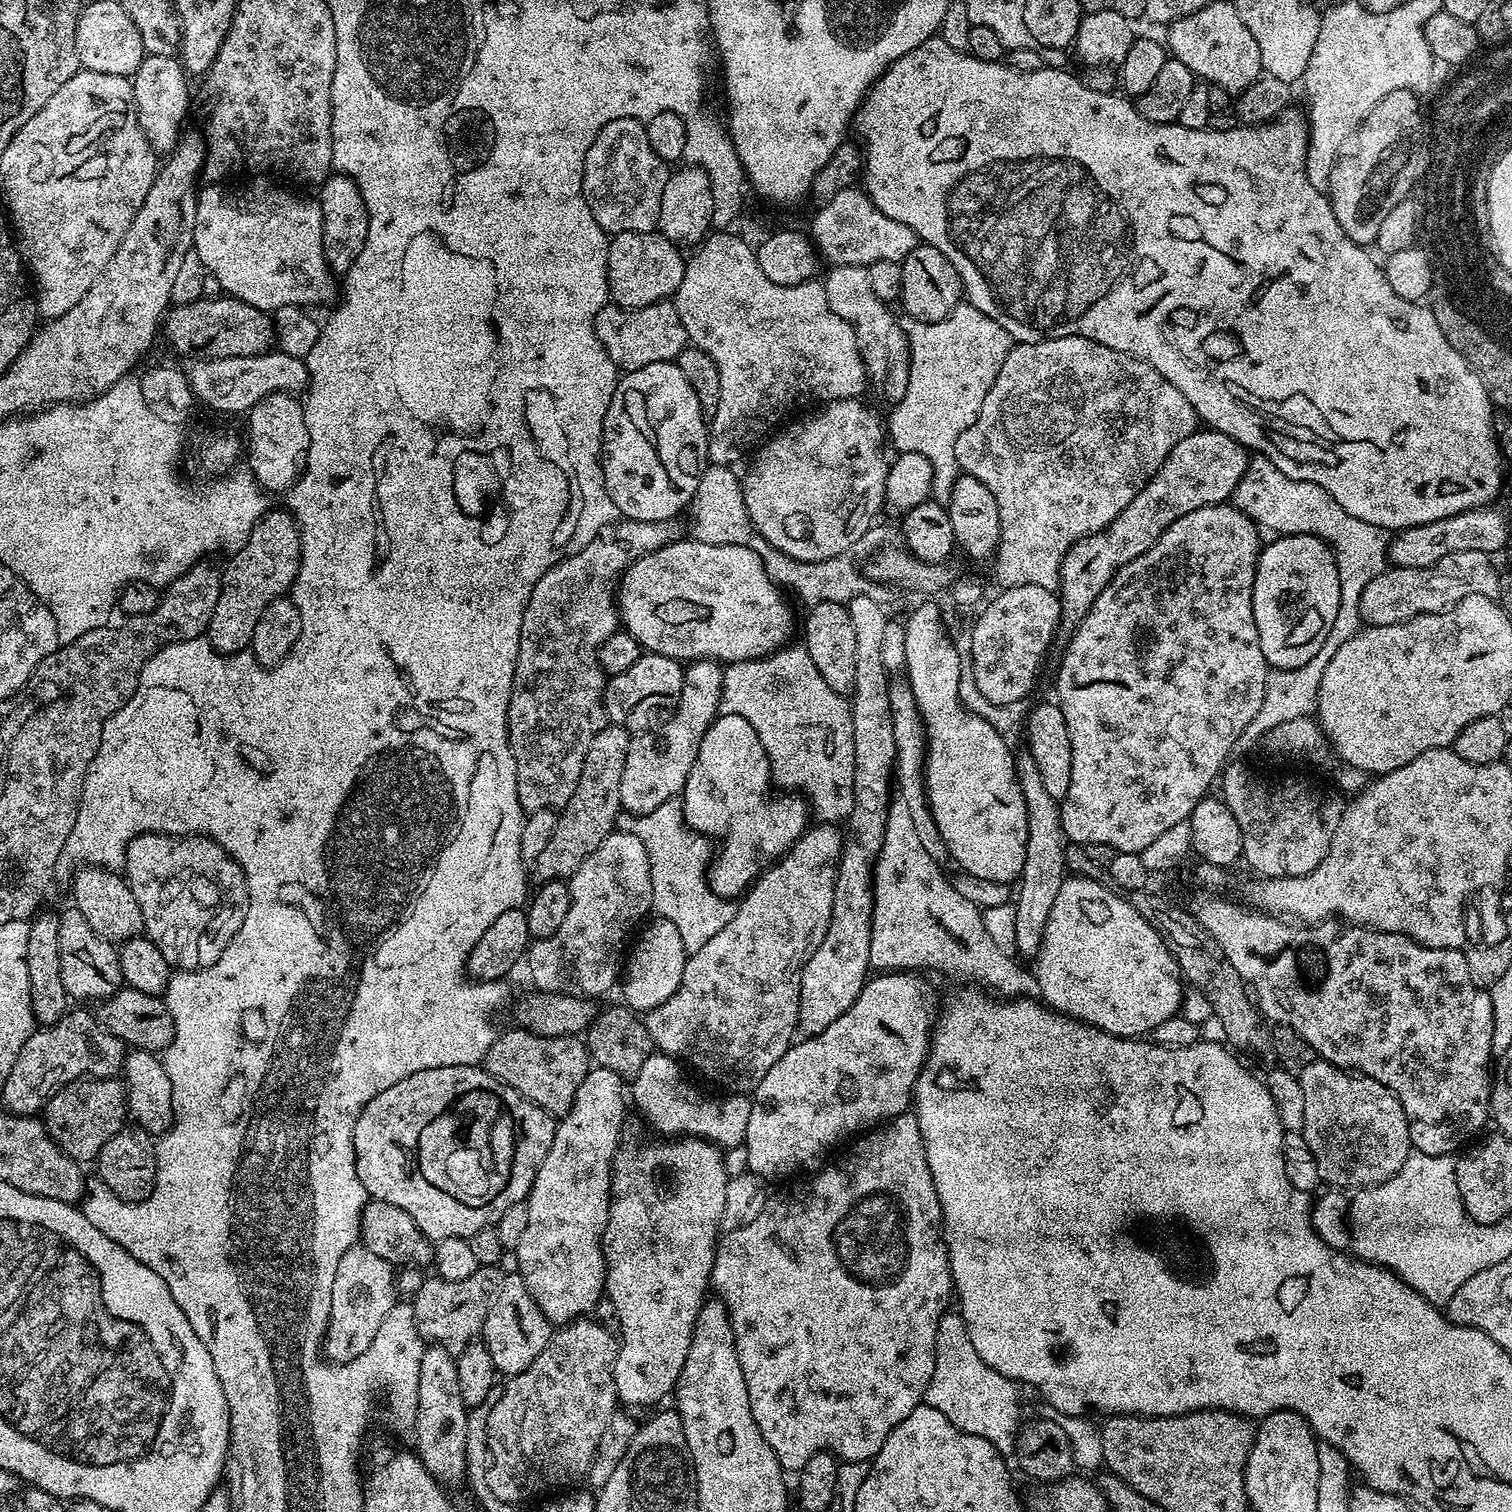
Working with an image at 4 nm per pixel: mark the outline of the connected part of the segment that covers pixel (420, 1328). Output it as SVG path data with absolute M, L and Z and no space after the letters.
M480 1266L468 1278L448 1281L439 1278L425 1279L411 1297L411 1319L416 1321L416 1333L429 1345L442 1344L449 1350L459 1350L473 1343L484 1331L484 1319L489 1303L496 1297L502 1279L496 1266Z

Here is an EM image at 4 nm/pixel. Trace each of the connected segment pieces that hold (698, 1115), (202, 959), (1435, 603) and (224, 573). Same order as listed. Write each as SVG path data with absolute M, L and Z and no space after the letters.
M653 1054L648 1056L642 1070L631 1081L631 1103L632 1100L636 1103L645 1122L656 1131L653 1133L664 1138L698 1136L701 1140L711 1140L724 1150L743 1145L746 1122L750 1122L751 1099L744 1094L728 1094L725 1100L711 1100L688 1081L687 1074L676 1057Z
M143 832L128 844L124 859L128 889L142 910L144 932L148 939L162 950L162 958L173 969L193 972L208 968L218 958L222 950L239 934L248 909L248 879L240 868L240 863L215 840L206 836L163 836L160 832Z
M1461 550L1458 554L1446 554L1446 558L1442 558L1425 568L1389 566L1385 568L1382 574L1378 574L1370 582L1366 582L1366 590L1362 590L1362 598L1360 599L1361 621L1368 626L1374 624L1390 626L1422 614L1445 612L1447 608L1452 608L1458 602L1462 602L1462 598L1466 598L1470 594L1493 598L1499 597L1501 573L1499 571L1496 572L1495 566L1492 565L1492 560L1493 557L1486 552Z
M287 510L265 512L264 519L256 521L248 540L230 558L232 561L223 565L220 573L218 606L214 606L206 633L213 650L222 653L244 651L246 642L254 638L254 626L258 626L262 610L280 594L291 592L300 565L300 528L296 519Z

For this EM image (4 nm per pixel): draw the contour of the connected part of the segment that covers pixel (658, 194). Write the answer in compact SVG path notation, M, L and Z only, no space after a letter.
M635 116L614 118L602 126L602 130L594 138L590 150L586 150L584 173L582 174L582 190L586 202L590 206L590 214L602 226L605 232L650 232L660 223L660 207L662 206L662 190L666 190L669 165L650 147L650 138L646 138L645 121Z

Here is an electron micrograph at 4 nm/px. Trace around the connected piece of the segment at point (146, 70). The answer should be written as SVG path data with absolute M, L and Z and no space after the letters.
M145 55L142 66L138 66L136 75L131 77L131 81L138 122L146 134L148 145L157 154L171 153L176 141L182 135L182 129L185 127L184 119L188 116L190 80L185 73L184 65L176 56Z

